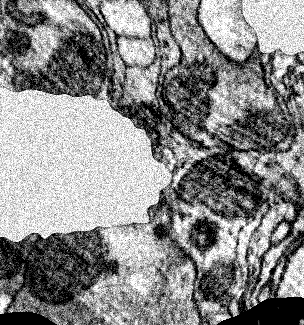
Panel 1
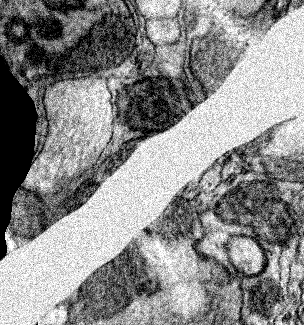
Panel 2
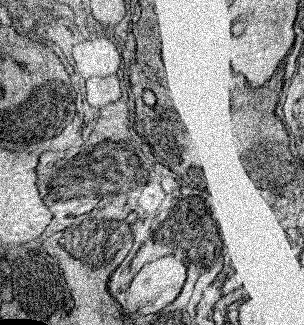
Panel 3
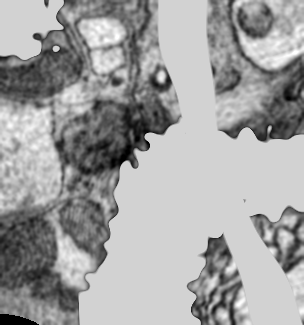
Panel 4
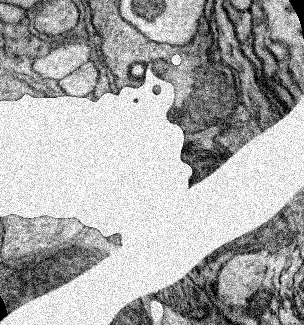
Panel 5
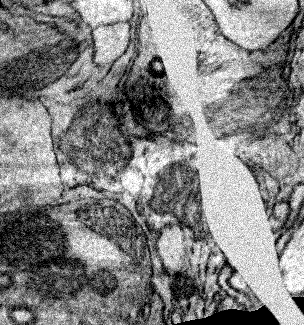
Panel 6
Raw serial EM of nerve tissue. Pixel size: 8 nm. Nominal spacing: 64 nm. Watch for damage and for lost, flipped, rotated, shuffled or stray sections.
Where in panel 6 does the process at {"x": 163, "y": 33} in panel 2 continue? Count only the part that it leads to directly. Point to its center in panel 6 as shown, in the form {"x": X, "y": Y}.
{"x": 111, "y": 41}

